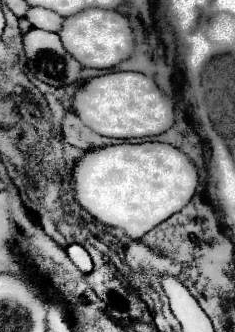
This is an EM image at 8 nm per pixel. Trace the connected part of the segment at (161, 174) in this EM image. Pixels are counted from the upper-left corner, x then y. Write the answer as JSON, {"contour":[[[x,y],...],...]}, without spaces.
{"contour":[[[123,143],[89,151],[77,161],[73,179],[79,205],[103,225],[121,227],[135,241],[179,213],[199,185],[195,163],[167,143]]]}

